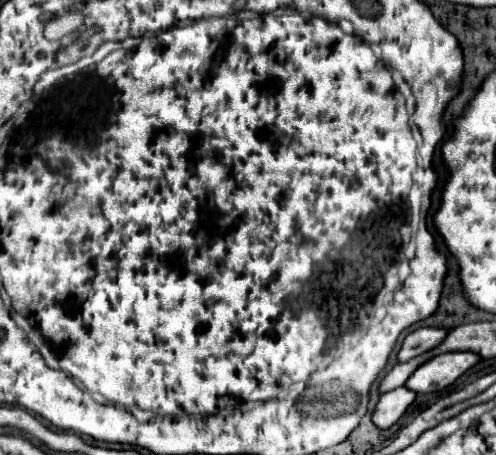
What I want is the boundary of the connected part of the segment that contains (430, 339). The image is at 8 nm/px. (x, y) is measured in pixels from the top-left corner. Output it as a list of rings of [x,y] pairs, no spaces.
[[[422,327],[414,333],[410,333],[404,343],[402,343],[402,349],[398,353],[398,359],[404,363],[404,361],[410,361],[430,349],[434,349],[438,343],[444,341],[444,337],[448,335],[448,329],[438,329],[438,327]]]

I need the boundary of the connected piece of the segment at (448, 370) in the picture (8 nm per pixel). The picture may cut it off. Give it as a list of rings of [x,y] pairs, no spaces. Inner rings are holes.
[[[442,353],[416,369],[406,387],[416,393],[434,393],[450,387],[460,375],[480,361],[480,355],[472,353]]]

